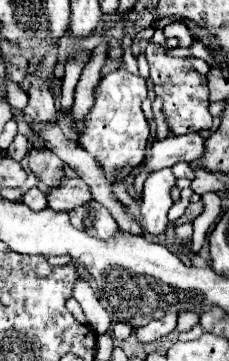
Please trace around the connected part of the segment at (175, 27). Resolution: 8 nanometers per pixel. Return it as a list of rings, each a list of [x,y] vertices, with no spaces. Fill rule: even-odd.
[[[178,20],[170,22],[170,24],[164,28],[164,36],[166,36],[166,38],[178,38],[181,47],[189,47],[192,44],[190,30],[186,28],[184,22],[178,22]]]

